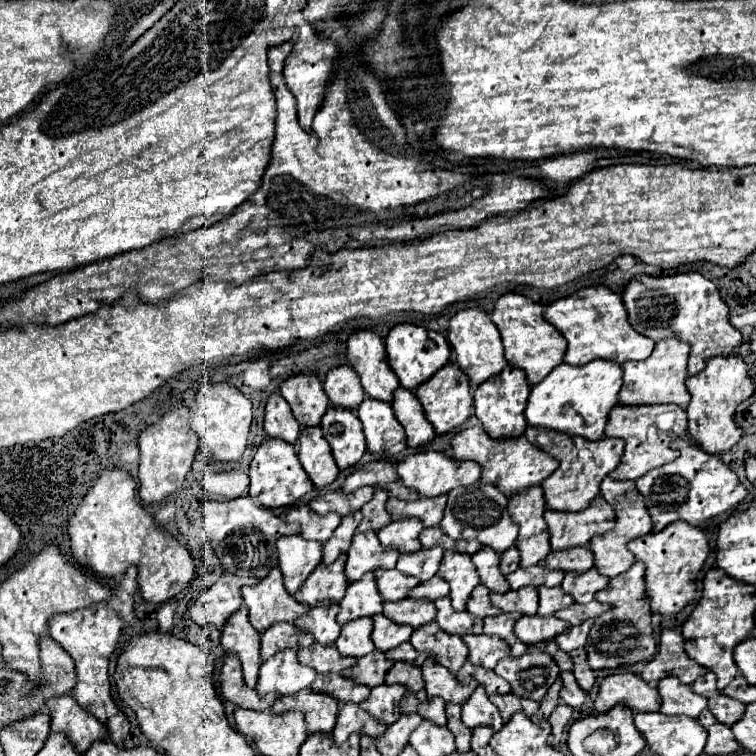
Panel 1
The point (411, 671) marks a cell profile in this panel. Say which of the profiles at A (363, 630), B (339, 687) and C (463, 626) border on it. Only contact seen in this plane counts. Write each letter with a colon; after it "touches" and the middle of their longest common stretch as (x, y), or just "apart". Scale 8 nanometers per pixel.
A: apart
B: apart
C: apart

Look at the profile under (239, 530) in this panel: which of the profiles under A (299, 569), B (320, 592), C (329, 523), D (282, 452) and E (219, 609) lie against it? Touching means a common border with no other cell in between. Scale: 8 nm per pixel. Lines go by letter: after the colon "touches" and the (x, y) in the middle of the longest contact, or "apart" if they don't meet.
A: touches (276, 545)
B: apart
C: touches (298, 526)
D: touches (262, 505)
E: touches (242, 576)

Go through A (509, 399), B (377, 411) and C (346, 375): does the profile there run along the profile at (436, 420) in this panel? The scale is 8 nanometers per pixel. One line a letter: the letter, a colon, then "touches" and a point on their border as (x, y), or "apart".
A: touches (472, 401)
B: apart
C: apart

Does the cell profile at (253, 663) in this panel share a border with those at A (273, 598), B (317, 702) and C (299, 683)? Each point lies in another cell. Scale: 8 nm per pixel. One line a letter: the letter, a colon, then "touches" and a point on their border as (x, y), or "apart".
A: touches (249, 620)
B: apart
C: touches (257, 674)

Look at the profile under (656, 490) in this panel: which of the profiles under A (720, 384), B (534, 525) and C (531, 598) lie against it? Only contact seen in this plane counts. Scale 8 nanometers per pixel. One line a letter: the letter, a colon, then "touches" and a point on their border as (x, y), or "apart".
A: touches (703, 450)
B: apart
C: apart

